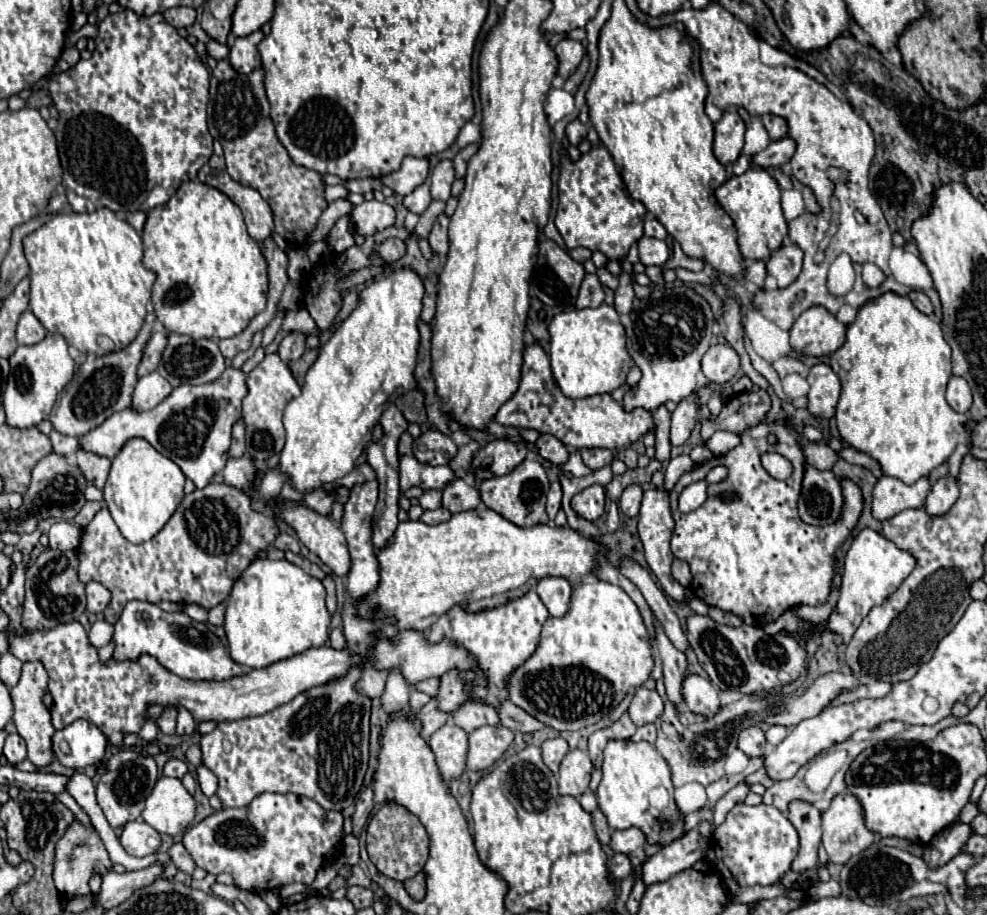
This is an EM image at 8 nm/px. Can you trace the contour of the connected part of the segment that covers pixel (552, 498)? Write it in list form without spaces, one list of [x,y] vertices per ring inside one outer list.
[[[554,481],[550,485],[548,501],[546,501],[546,511],[548,511],[548,517],[550,517],[550,525],[552,525],[552,519],[556,517],[556,513],[560,511],[560,505],[562,505],[562,485],[560,485],[560,481]]]

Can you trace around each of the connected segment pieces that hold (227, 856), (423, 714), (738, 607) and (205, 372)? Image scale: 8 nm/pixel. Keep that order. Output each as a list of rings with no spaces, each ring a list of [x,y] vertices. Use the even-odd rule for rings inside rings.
[[[262,793],[250,807],[220,809],[184,833],[184,847],[208,873],[230,873],[240,889],[262,893],[294,881],[312,883],[328,859],[340,855],[342,813],[326,811],[308,797]]]
[[[432,697],[432,699],[416,713],[416,717],[422,719],[422,723],[424,723],[424,729],[422,729],[422,737],[424,737],[424,739],[428,739],[434,731],[438,731],[438,729],[450,719],[448,713],[440,711],[440,709],[436,707],[436,697]]]
[[[760,423],[744,431],[740,437],[742,443],[736,449],[722,457],[714,457],[712,461],[696,465],[696,469],[682,475],[676,487],[670,491],[672,517],[676,523],[672,535],[672,553],[676,559],[682,559],[690,565],[690,589],[696,597],[712,607],[736,613],[746,625],[750,625],[752,617],[752,625],[764,627],[794,605],[826,603],[834,575],[832,557],[860,517],[862,495],[852,481],[844,479],[842,489],[846,495],[846,513],[842,515],[842,519],[828,527],[806,525],[804,521],[800,521],[796,509],[802,487],[804,457],[798,449],[794,433],[788,431],[782,423]],[[768,433],[774,433],[778,437],[776,447],[766,443]],[[766,451],[780,453],[792,463],[794,471],[788,479],[772,479],[762,469],[760,457]],[[716,465],[724,465],[728,469],[728,477],[720,483],[708,485],[708,499],[702,507],[690,513],[680,513],[680,493],[688,485],[704,481],[706,473]],[[726,489],[736,491],[740,499],[734,503],[722,503],[718,499],[718,493]]]
[[[170,333],[168,335],[168,343],[166,349],[162,353],[162,361],[158,365],[158,373],[172,385],[172,387],[180,387],[180,385],[204,385],[210,381],[216,381],[222,373],[224,373],[226,365],[224,365],[224,357],[220,355],[218,345],[212,339],[190,339],[188,335],[178,335],[178,333]]]

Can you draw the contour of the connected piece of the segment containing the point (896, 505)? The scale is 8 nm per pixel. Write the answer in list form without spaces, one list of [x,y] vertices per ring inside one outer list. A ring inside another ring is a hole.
[[[880,477],[872,491],[872,517],[886,521],[900,511],[922,509],[928,491],[928,477],[916,481],[914,485],[906,485],[896,477]]]

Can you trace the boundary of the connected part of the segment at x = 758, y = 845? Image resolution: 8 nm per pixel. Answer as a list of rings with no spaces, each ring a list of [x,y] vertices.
[[[738,803],[728,813],[726,821],[714,829],[712,849],[740,885],[774,885],[790,869],[798,853],[798,833],[776,807],[764,803],[748,807]]]

